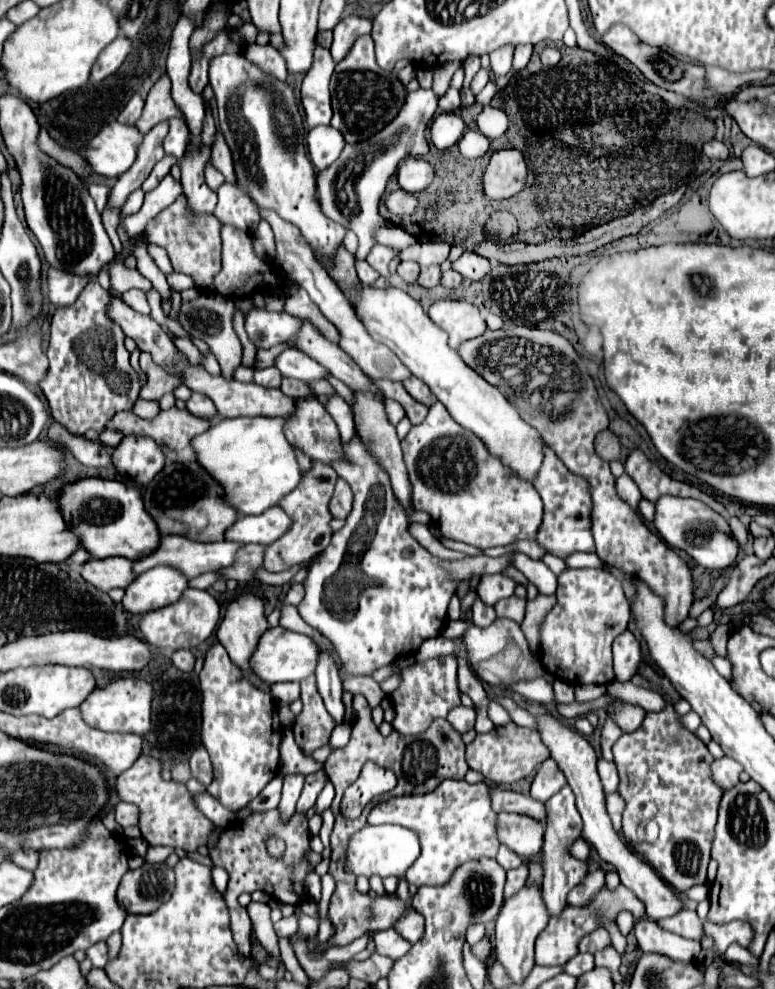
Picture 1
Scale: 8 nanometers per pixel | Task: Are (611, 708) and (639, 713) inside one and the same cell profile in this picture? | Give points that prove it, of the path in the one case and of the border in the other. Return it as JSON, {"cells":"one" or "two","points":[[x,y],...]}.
{"cells":"one","points":[[625,711]]}

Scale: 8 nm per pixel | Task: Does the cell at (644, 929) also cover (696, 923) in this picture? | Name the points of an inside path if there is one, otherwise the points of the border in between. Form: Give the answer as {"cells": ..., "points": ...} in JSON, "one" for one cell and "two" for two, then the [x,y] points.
{"cells":"two","points":[[658,923],[664,930],[669,930],[670,932],[673,932],[673,934],[678,934],[683,938],[687,938],[687,940],[695,940],[700,942]]}

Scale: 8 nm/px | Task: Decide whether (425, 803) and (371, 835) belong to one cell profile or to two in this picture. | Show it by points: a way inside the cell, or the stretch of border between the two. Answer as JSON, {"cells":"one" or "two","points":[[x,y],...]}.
{"cells":"two","points":[[368,824],[405,826],[418,835],[421,854],[416,863],[410,866],[405,877]]}

